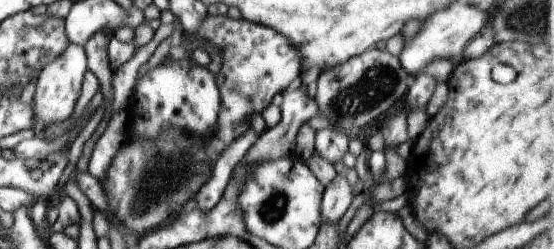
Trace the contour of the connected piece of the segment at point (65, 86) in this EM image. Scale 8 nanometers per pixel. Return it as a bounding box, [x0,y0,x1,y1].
[33,44,88,136]

